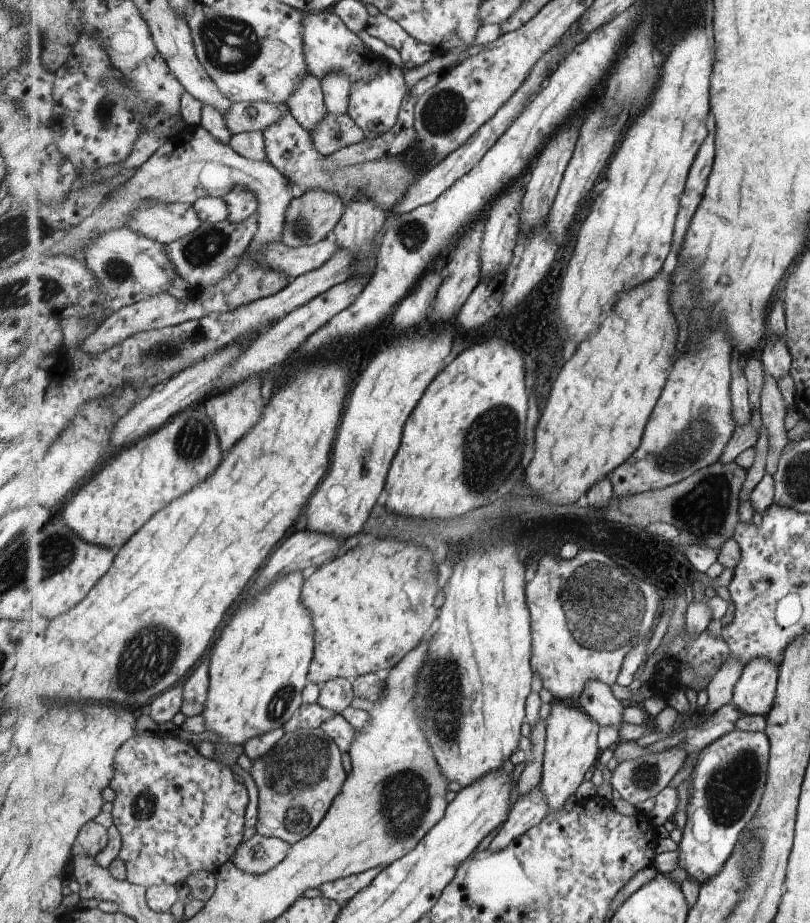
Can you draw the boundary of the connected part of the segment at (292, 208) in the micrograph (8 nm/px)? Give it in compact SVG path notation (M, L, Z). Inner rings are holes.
M311 189L300 196L295 194L286 214L282 241L290 247L316 245L318 242L324 241L327 234L336 229L341 217L344 216L345 206L346 204L339 194L327 189Z

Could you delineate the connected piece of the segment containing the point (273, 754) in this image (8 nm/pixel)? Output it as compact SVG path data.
M321 728L287 731L269 753L252 761L250 774L259 792L257 832L279 837L290 845L304 839L323 822L348 780L340 747Z

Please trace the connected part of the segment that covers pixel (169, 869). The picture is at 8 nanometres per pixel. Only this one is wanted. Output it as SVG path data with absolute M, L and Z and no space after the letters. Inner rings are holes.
M135 735L130 738L116 754L116 773L115 778L111 781L110 788L115 792L113 800L112 816L113 824L121 831L123 848L120 856L128 868L128 881L136 885L144 886L146 889L155 885L173 885L179 887L185 884L190 874L200 870L208 870L212 873L217 873L218 870L226 862L231 861L245 837L245 810L249 806L249 790L245 786L245 782L237 782L235 772L230 766L218 762L212 758L201 756L195 745L179 740L176 735L161 737L161 735L146 736Z

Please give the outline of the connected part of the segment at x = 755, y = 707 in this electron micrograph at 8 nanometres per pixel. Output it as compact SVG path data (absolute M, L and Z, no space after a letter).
M763 657L756 658L747 664L735 685L733 703L745 715L767 716L776 701L779 677L778 664Z

